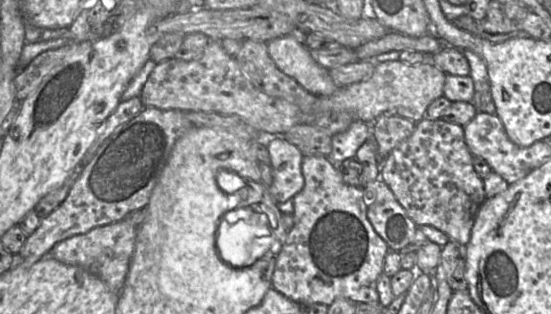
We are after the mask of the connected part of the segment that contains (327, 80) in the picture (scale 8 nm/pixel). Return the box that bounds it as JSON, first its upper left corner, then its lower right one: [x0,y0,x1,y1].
[267,34,338,96]

